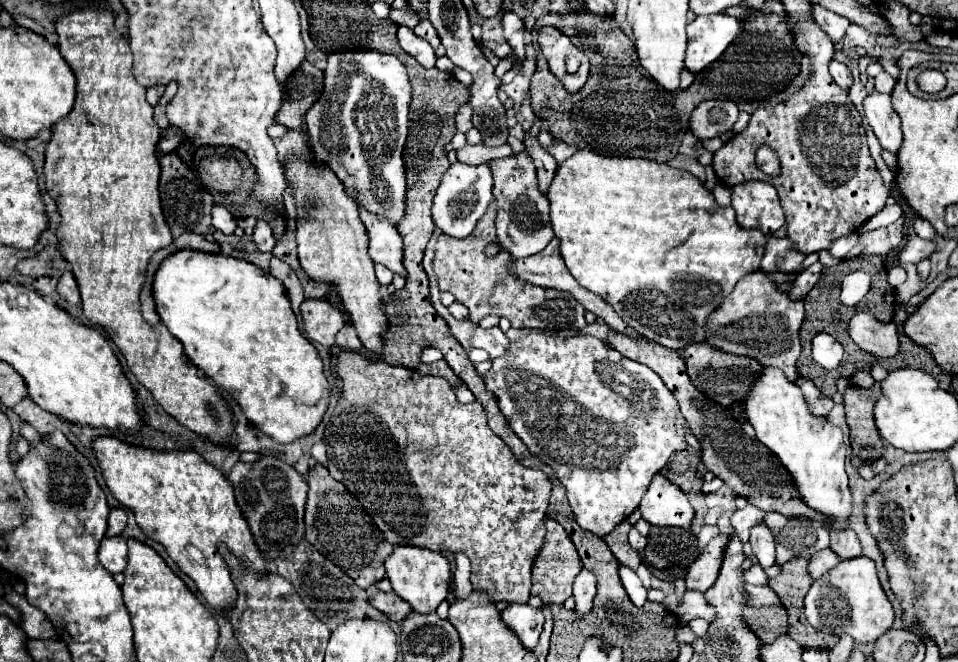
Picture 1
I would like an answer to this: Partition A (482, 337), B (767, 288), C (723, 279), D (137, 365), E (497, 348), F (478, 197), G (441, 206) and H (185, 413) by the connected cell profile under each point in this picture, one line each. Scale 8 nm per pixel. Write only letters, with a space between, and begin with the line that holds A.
A E
B
C
D H
F G

